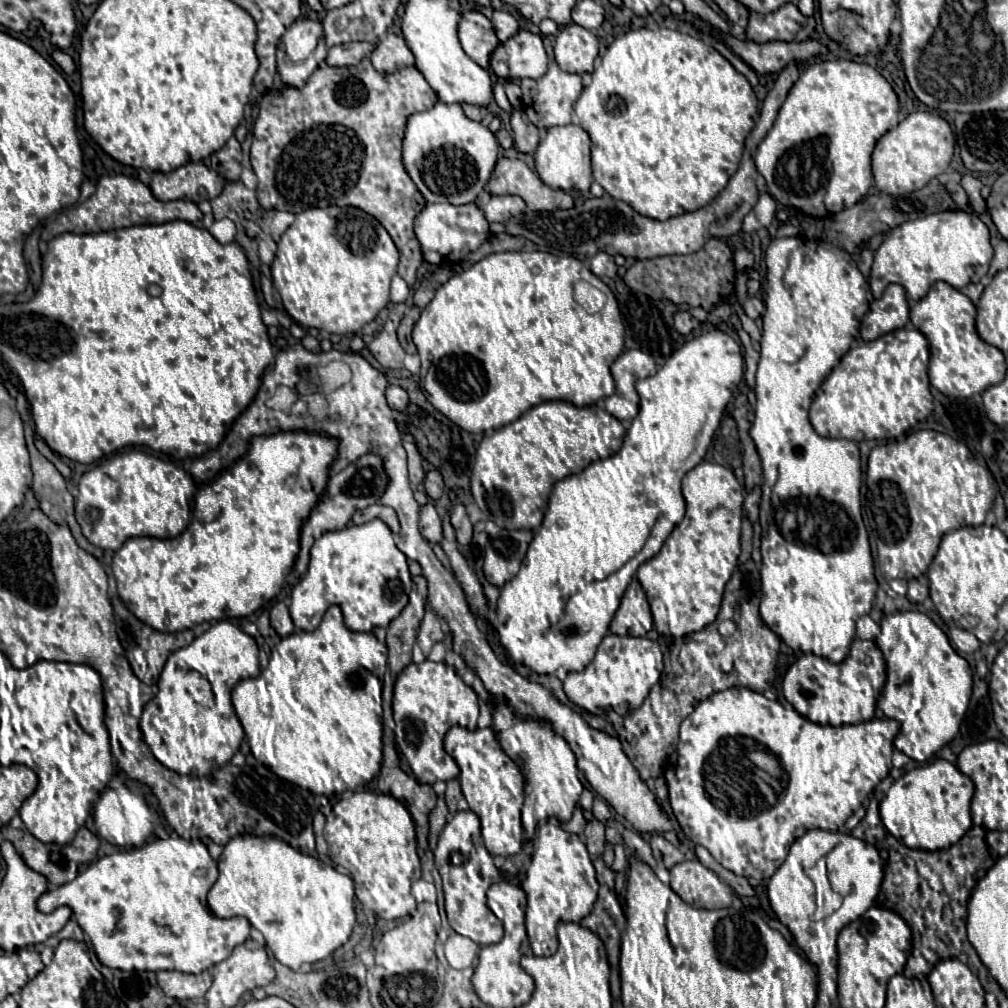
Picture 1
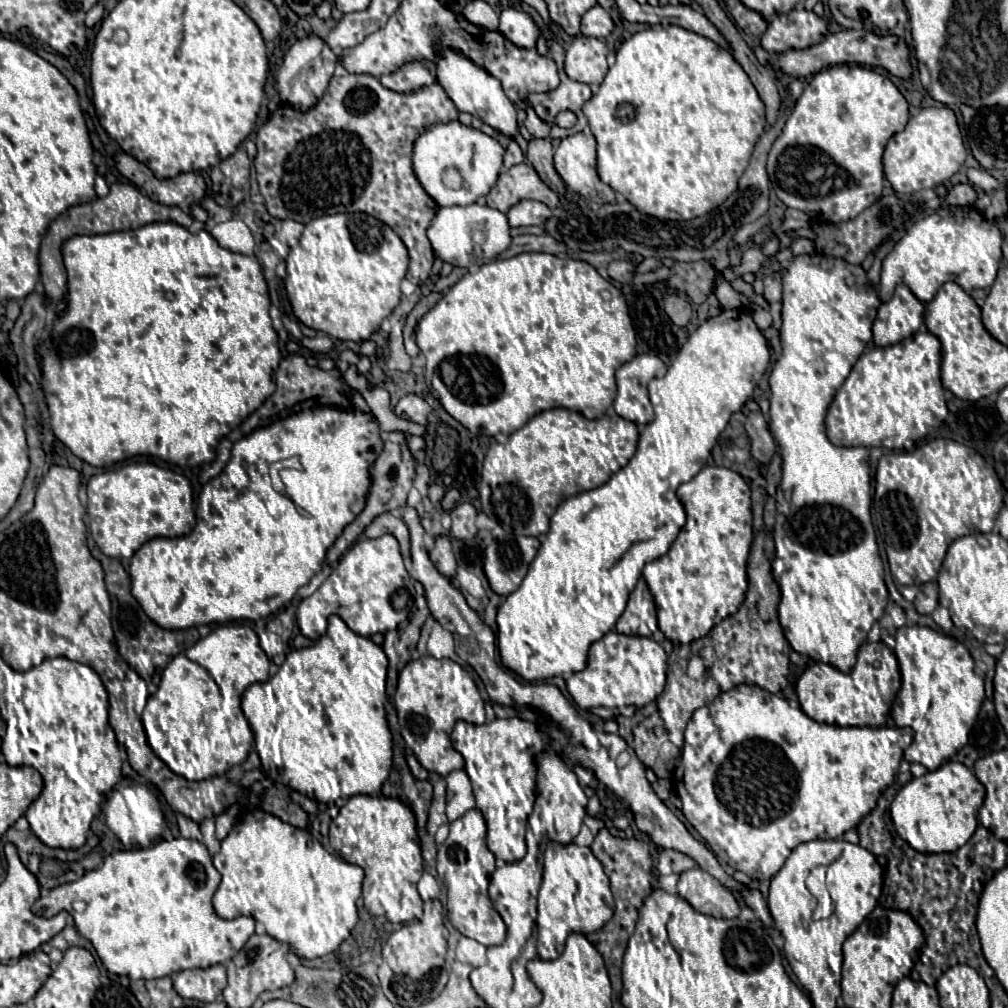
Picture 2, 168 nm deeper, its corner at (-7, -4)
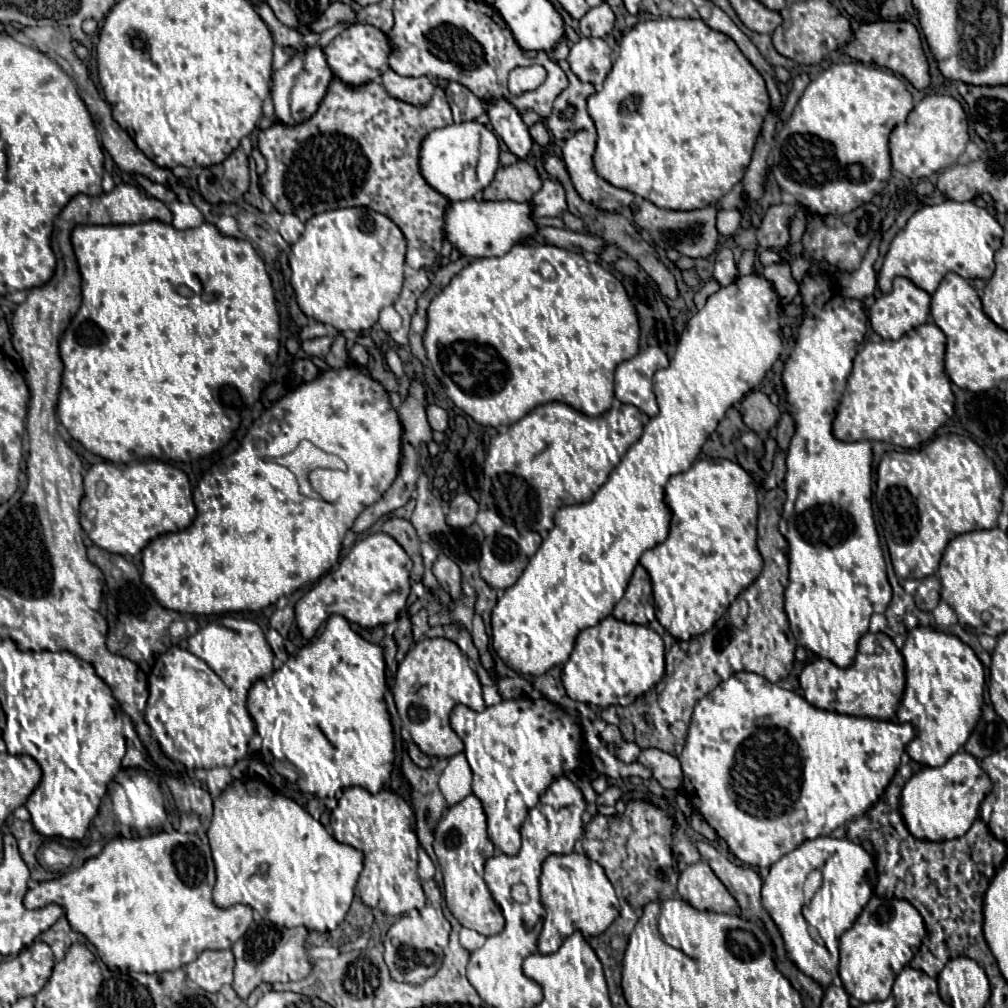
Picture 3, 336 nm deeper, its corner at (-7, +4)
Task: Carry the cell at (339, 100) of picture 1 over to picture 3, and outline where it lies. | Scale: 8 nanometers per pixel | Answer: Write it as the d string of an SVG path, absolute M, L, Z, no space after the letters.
M334 78L328 86L324 100L320 102L318 112L296 126L284 126L276 122L268 130L258 132L258 150L266 158L266 172L262 176L264 196L280 214L296 214L302 222L310 216L346 208L346 206L364 206L380 214L386 214L406 236L406 264L414 270L430 266L442 248L444 242L444 212L450 204L446 196L436 192L420 174L420 144L436 128L452 124L452 112L446 102L444 90L436 88L428 106L412 106L402 100L388 96L382 84L368 82L360 88L350 88Z

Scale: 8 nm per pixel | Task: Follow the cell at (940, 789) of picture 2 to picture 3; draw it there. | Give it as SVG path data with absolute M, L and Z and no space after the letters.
M956 752L944 766L924 768L906 782L900 798L900 812L914 838L932 842L952 840L968 832L978 818L980 802L990 790L992 782L980 768L978 760L968 752Z

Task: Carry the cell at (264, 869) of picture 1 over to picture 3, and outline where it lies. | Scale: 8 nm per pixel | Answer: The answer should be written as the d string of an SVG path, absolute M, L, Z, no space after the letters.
M236 778L214 800L214 816L206 834L210 840L212 860L216 866L216 906L228 908L234 904L246 904L260 912L262 918L268 918L278 926L306 926L318 932L332 932L344 920L354 898L356 880L362 872L362 854L360 850L338 842L332 834L326 832L326 828L318 820L314 820L292 798L274 792L270 786L258 780Z

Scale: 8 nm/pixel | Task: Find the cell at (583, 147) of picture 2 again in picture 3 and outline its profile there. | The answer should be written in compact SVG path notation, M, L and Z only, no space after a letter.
M580 130L576 132L572 138L568 138L564 142L564 148L562 148L562 160L566 164L566 170L572 178L572 184L576 188L576 192L586 200L586 202L592 202L592 206L600 208L600 210L608 210L608 212L618 212L622 208L634 208L634 202L632 202L632 194L628 190L622 190L622 188L616 188L612 184L608 184L606 180L602 180L596 170L594 170L594 164L592 164L592 156L594 156L594 148L596 148L597 132L593 130Z

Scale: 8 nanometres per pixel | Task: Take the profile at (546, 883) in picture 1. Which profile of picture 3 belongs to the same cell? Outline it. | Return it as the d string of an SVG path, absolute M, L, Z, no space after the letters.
M572 852L562 856L548 856L542 866L540 876L540 896L546 908L544 928L538 938L540 954L552 954L560 948L564 938L580 930L584 938L602 934L620 914L620 904L614 892L614 886L604 874L604 868L590 860L584 852Z

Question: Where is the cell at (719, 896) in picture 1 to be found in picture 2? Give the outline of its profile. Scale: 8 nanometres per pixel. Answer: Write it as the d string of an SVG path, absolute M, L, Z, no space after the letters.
M700 868L686 870L678 880L678 894L690 902L690 906L702 914L714 918L740 916L740 904L734 894L716 878Z

